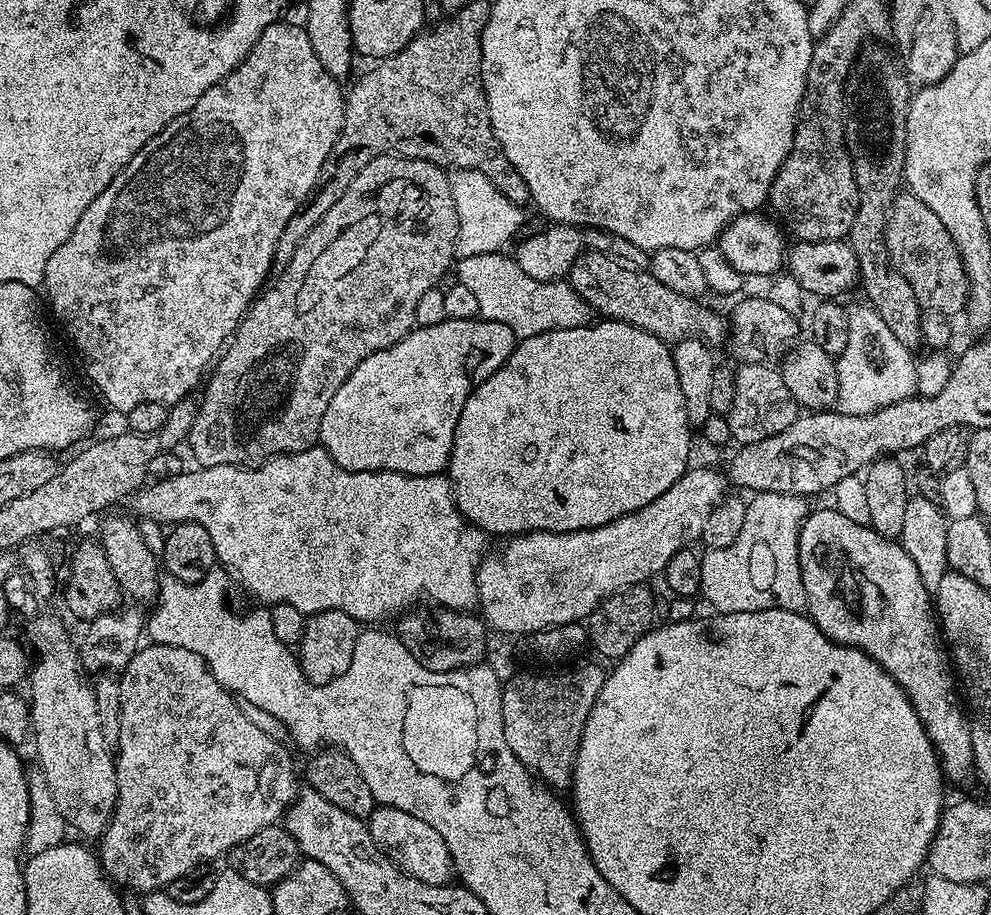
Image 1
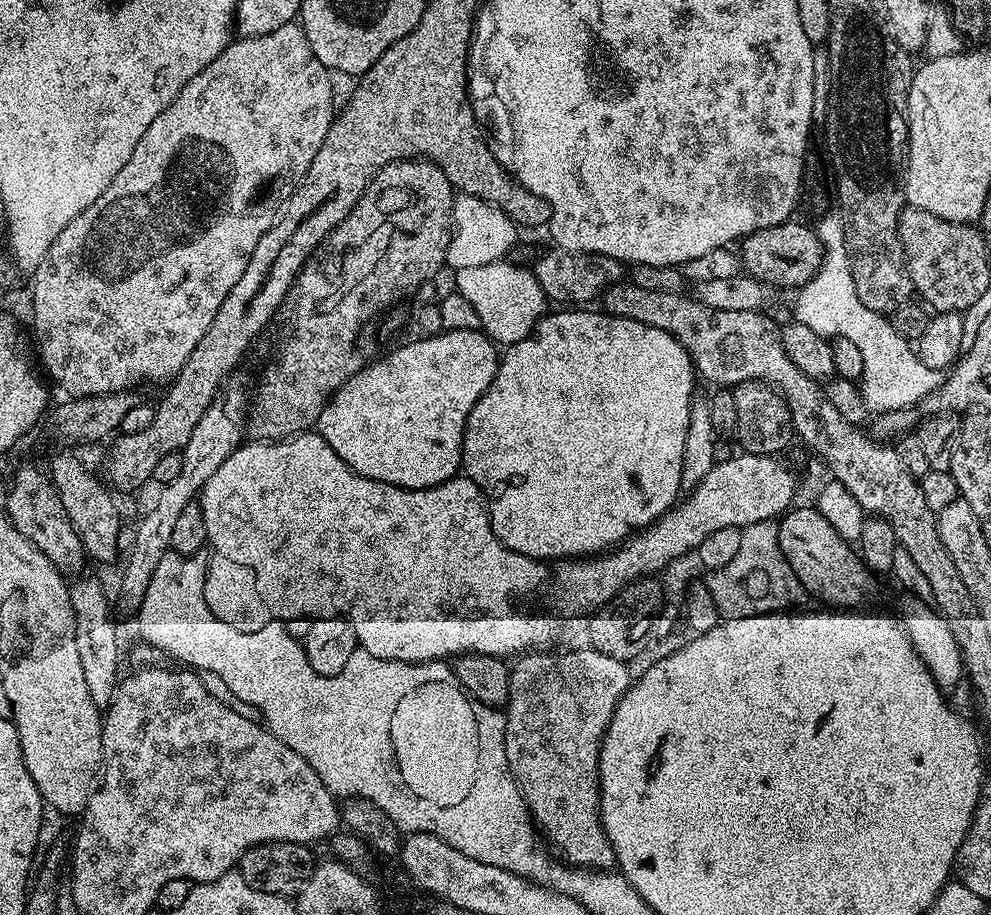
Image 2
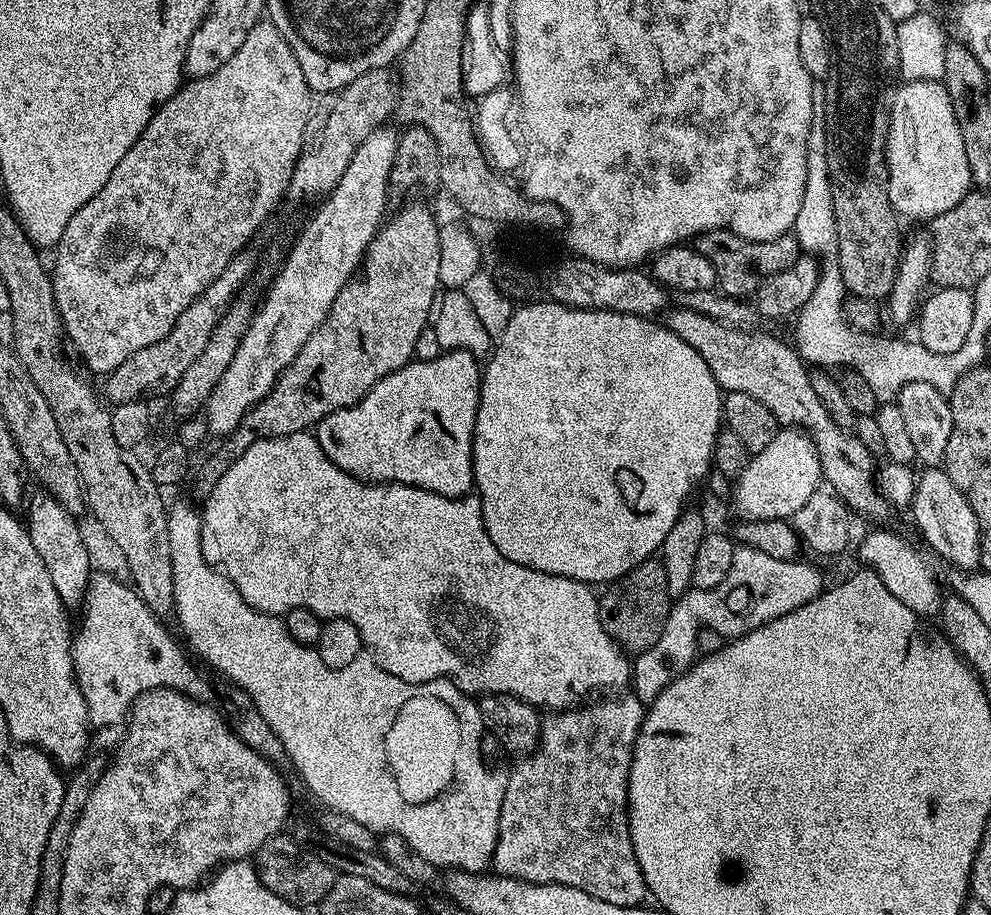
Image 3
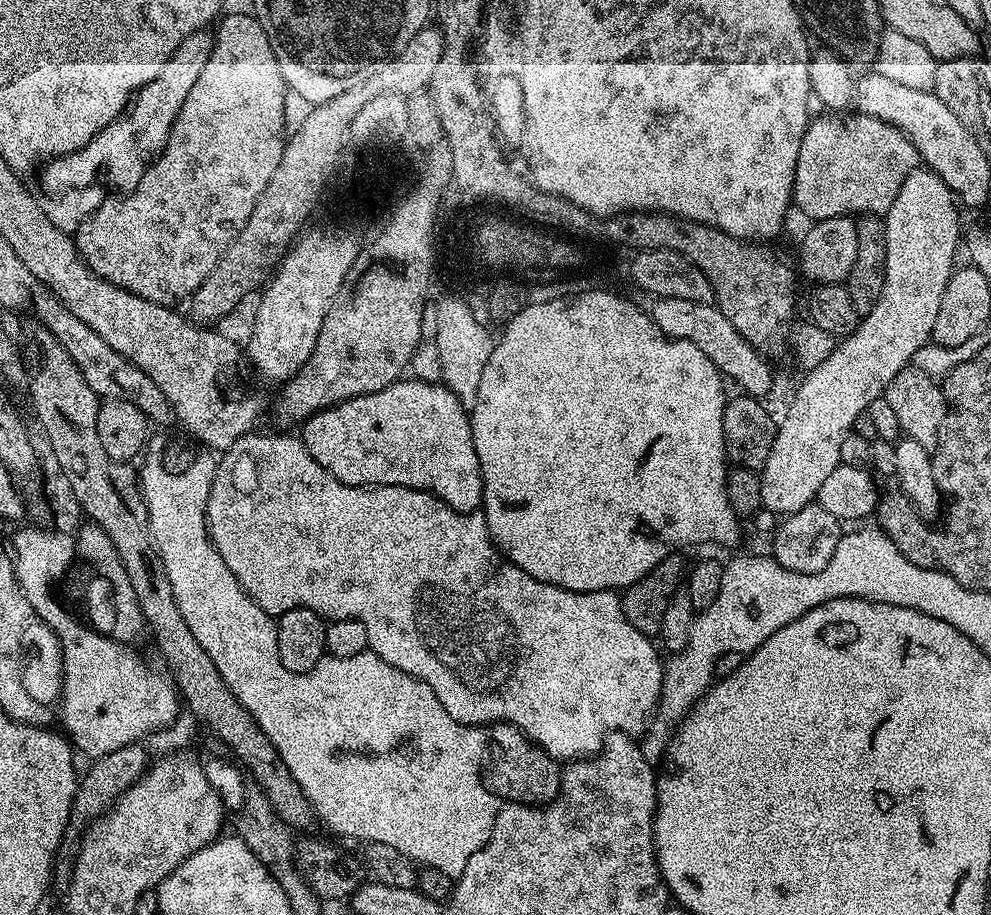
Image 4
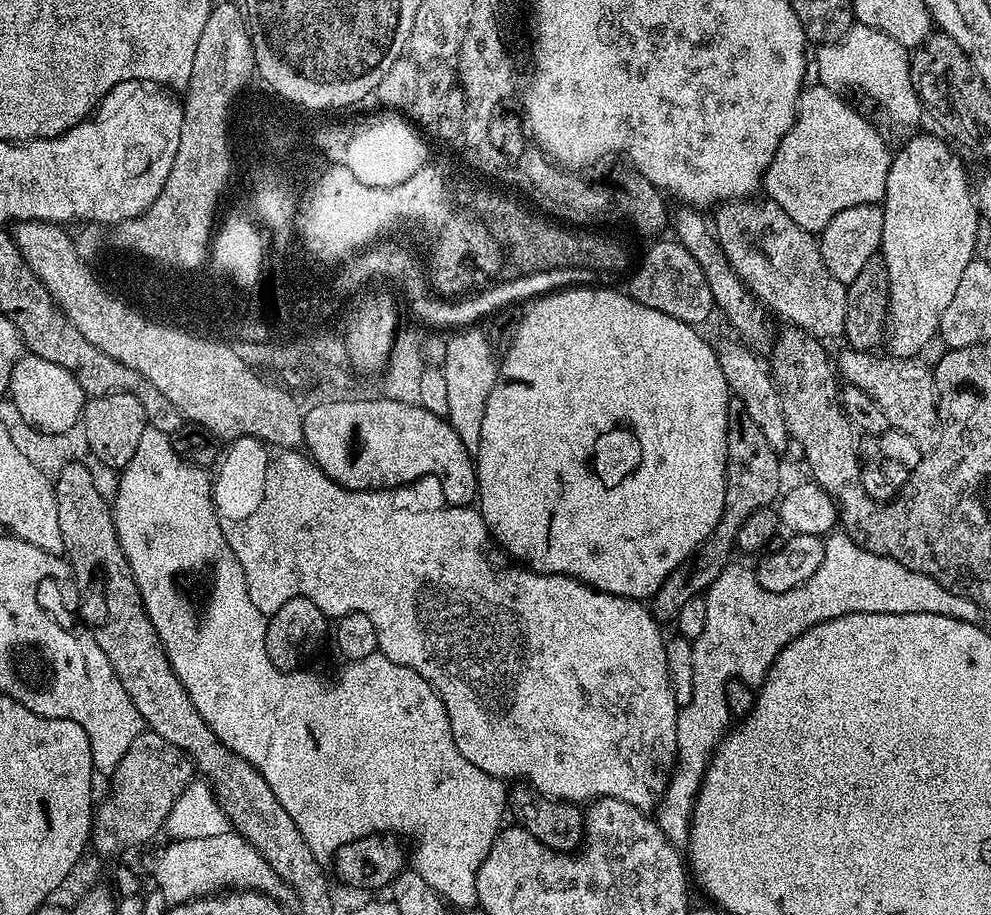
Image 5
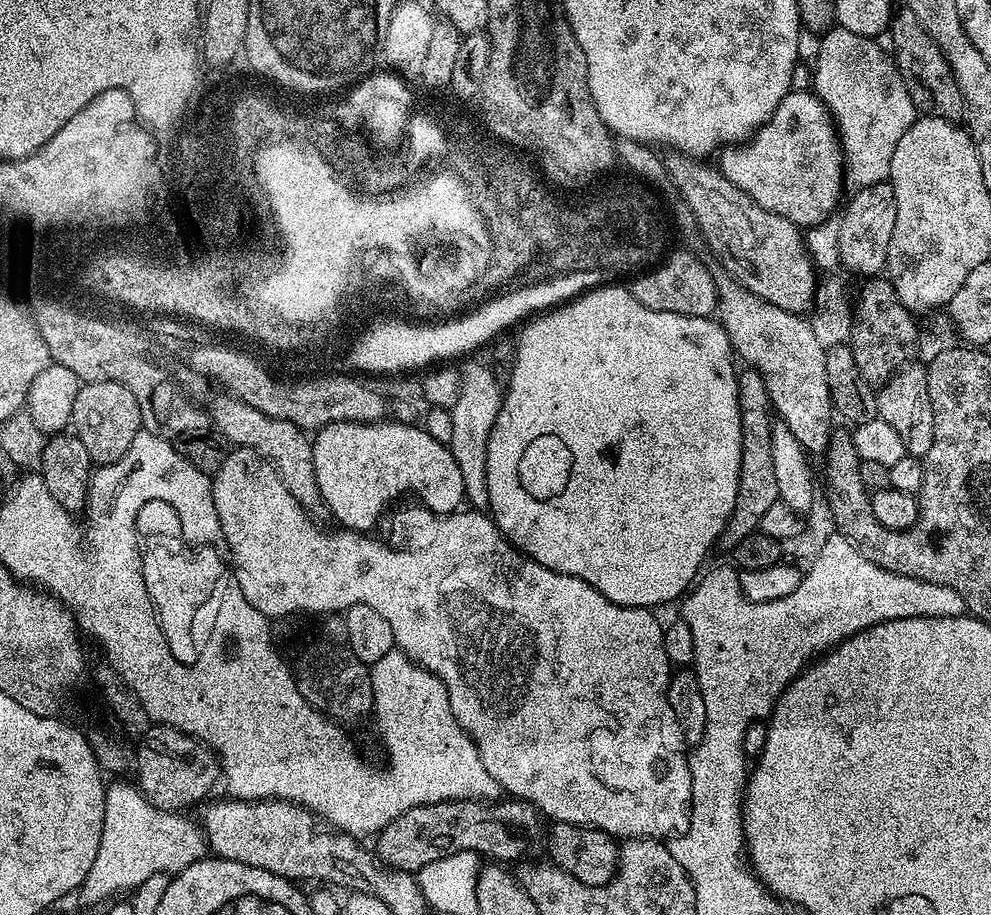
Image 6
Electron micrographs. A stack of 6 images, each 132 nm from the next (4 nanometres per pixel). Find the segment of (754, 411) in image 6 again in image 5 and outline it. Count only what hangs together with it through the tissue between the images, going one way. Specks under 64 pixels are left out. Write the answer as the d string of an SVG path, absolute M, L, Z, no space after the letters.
M732 398L728 401L728 437L726 438L726 502L724 503L724 517L718 526L708 535L707 540L693 552L692 557L682 562L662 582L650 601L650 611L661 622L675 622L682 605L690 602L690 598L707 593L708 587L726 570L726 566L733 559L732 552L737 551L736 539L738 530L742 530L742 522L754 514L754 510L767 508L777 503L781 495L780 488L780 460L777 450L766 440L757 423L746 414L742 402Z

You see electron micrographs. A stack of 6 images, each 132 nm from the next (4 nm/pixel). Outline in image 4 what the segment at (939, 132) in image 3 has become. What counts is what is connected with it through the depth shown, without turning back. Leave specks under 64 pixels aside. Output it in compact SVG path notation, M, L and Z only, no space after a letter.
M824 114L828 116L820 116L809 119L808 129L802 138L802 150L798 150L798 166L794 170L794 186L792 187L792 203L804 216L809 216L809 221L825 220L826 218L838 218L839 216L855 217L856 212L864 212L860 214L886 214L890 210L890 206L894 202L894 198L898 194L898 190L902 190L902 182L909 176L911 172L915 172L921 163L922 157L916 152L916 147L906 138L904 132L900 132L892 124L882 122L873 116L862 116L859 114Z

